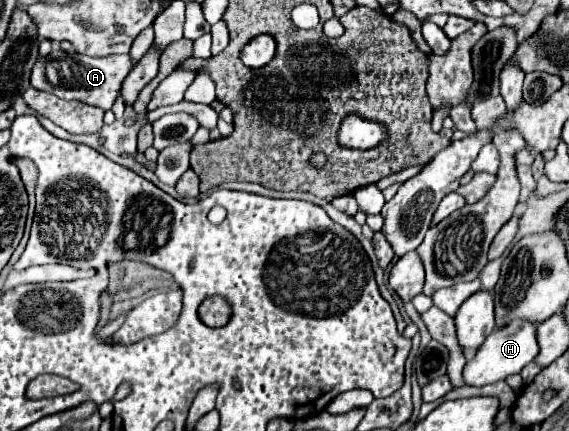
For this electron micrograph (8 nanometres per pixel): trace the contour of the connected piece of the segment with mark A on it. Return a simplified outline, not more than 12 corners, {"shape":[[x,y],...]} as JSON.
{"shape":[[53,51],[31,85],[111,109],[131,55]]}

